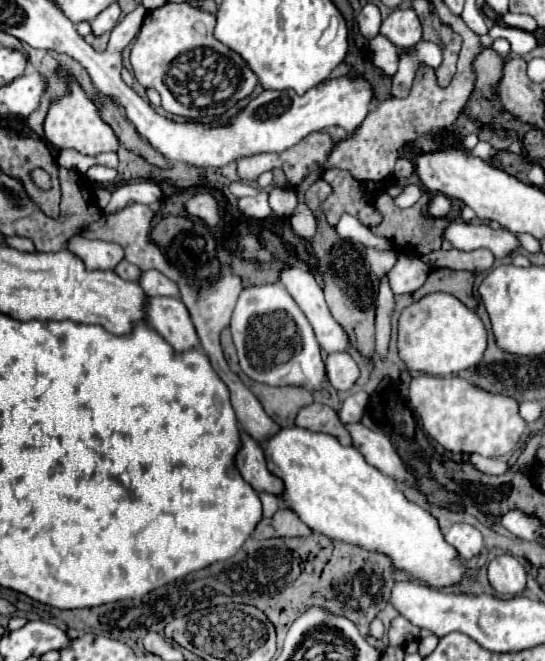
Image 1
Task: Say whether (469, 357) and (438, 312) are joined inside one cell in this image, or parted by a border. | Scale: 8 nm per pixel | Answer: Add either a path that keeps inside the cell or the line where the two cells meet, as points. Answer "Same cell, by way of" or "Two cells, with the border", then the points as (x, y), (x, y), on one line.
Same cell, by way of (456, 333)

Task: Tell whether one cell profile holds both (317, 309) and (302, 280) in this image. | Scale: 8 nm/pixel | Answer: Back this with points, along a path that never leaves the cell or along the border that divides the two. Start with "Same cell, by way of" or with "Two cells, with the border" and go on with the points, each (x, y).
Same cell, by way of (305, 296)

